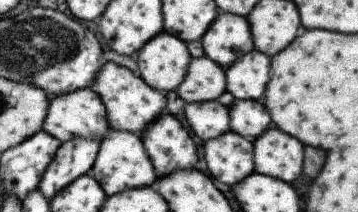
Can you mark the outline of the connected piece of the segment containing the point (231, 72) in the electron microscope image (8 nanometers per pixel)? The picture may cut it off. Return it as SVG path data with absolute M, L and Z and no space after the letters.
M254 49L241 56L235 64L223 69L225 91L233 99L261 102L265 86L269 82L269 58Z

